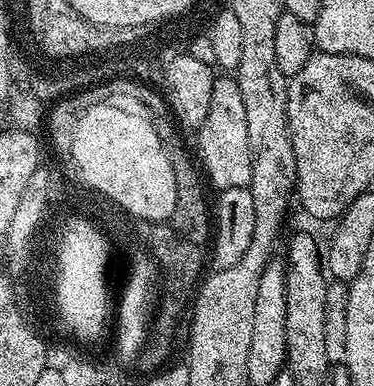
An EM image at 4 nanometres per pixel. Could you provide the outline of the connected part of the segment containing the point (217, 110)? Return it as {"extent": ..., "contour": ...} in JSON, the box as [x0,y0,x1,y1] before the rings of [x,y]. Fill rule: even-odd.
{"extent":[196,78,252,191],"contour":[[[215,78],[212,85],[212,105],[208,105],[208,117],[204,117],[204,125],[197,128],[196,135],[198,151],[202,154],[200,167],[211,188],[214,186],[218,191],[227,191],[250,186],[252,157],[248,149],[248,121],[244,117],[244,97],[240,97],[237,78]]]}

